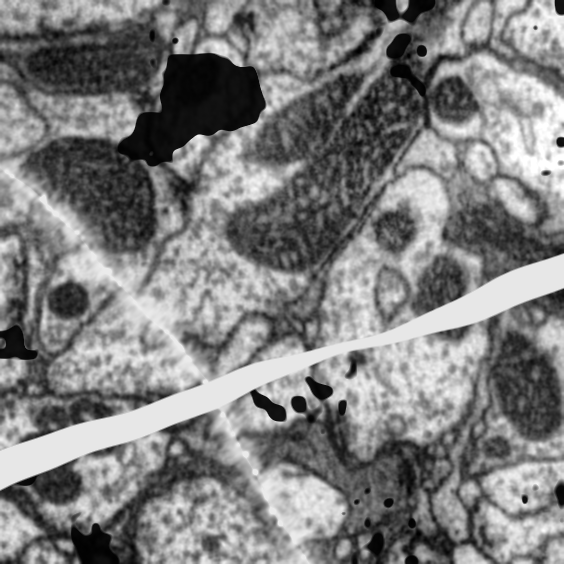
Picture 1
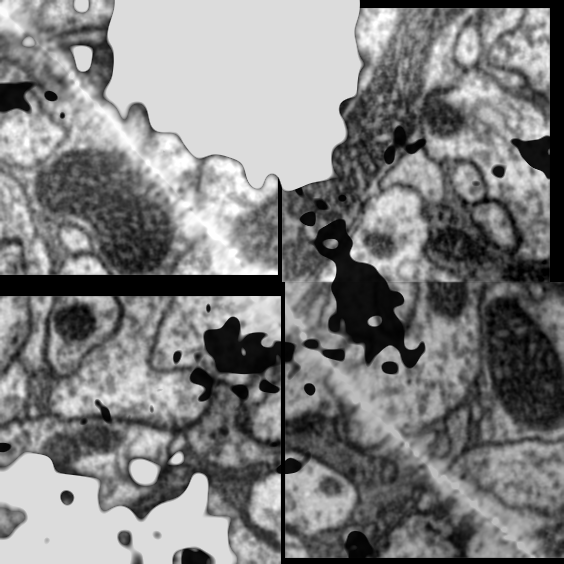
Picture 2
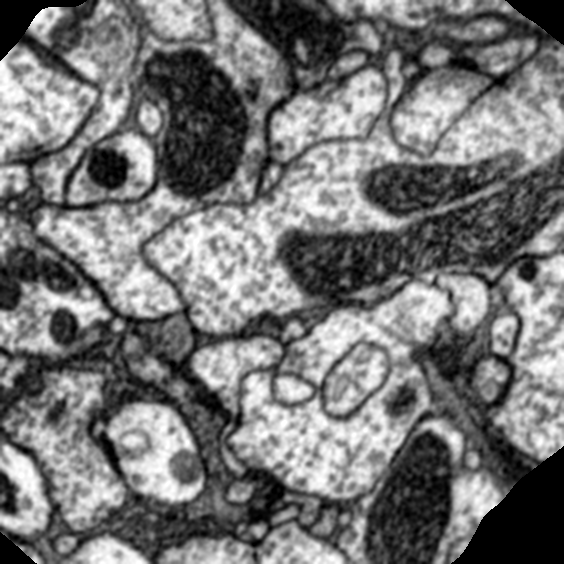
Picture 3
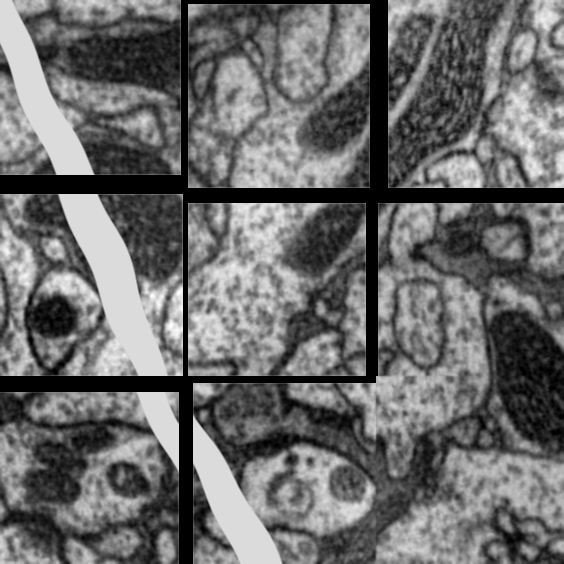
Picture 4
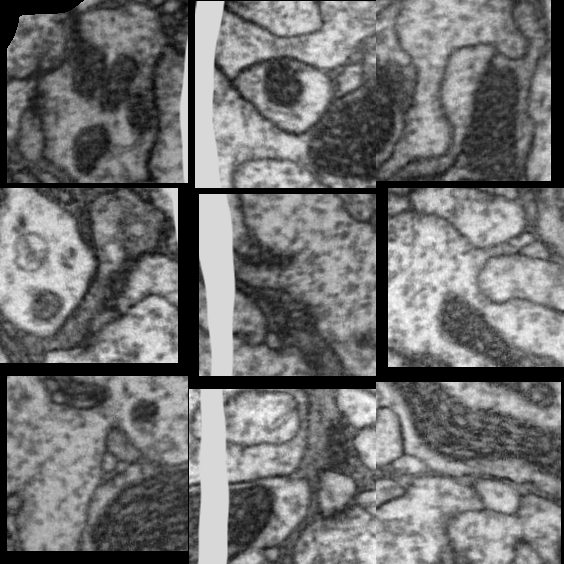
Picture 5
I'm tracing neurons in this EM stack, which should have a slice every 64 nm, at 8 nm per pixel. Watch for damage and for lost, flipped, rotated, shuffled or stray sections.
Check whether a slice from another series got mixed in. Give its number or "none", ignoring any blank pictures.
none

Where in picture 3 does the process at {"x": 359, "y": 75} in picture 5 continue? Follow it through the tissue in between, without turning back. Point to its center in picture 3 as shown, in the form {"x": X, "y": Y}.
{"x": 149, "y": 117}

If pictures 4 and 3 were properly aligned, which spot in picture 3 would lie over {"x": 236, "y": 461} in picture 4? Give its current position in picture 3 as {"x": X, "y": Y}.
{"x": 120, "y": 381}

